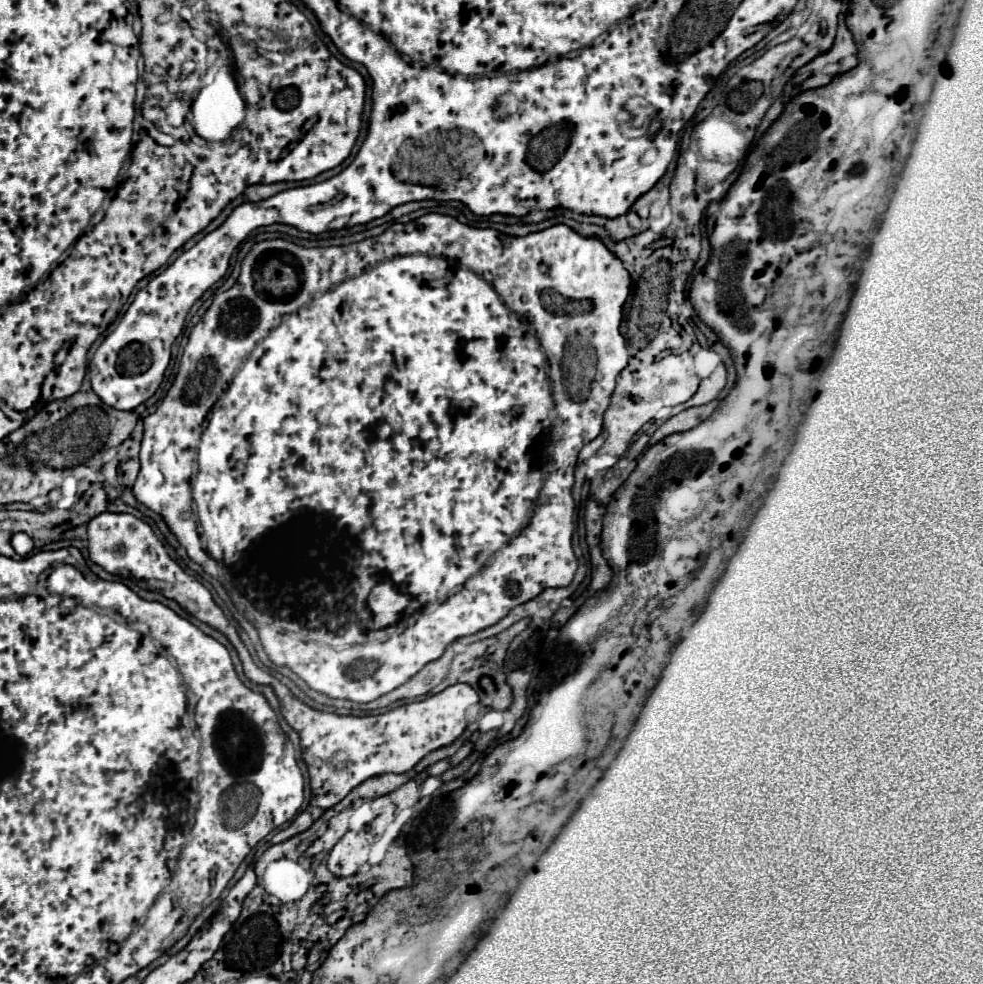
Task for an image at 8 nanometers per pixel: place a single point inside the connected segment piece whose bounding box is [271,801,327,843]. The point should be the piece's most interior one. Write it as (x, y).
(314, 811)

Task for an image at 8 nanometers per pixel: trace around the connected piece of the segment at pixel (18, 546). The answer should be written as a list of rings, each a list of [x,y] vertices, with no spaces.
[[[17,533],[11,543],[13,543],[13,547],[15,547],[15,551],[17,551],[19,555],[27,555],[27,553],[33,549],[33,541],[31,541],[31,537],[25,535],[25,533]]]

